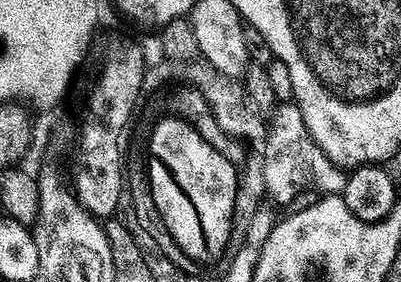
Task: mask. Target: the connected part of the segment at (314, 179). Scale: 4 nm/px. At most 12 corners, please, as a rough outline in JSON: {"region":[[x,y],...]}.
{"region":[[295,102],[268,123],[266,189],[280,203],[340,195],[345,168]]}

